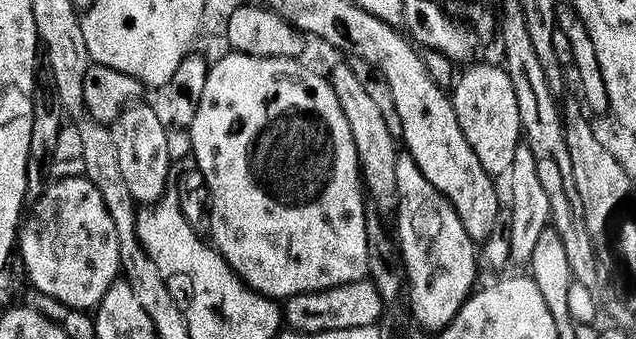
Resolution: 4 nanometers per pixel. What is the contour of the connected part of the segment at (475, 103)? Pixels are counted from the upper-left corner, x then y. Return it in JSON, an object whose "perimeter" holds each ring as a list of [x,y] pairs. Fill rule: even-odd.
{"perimeter":[[[500,65],[468,67],[465,75],[458,77],[451,97],[453,107],[467,136],[467,144],[479,156],[479,164],[490,176],[508,175],[515,164],[515,152],[523,144],[521,121],[519,120],[519,100],[515,100],[515,88],[511,88],[511,76]]]}

